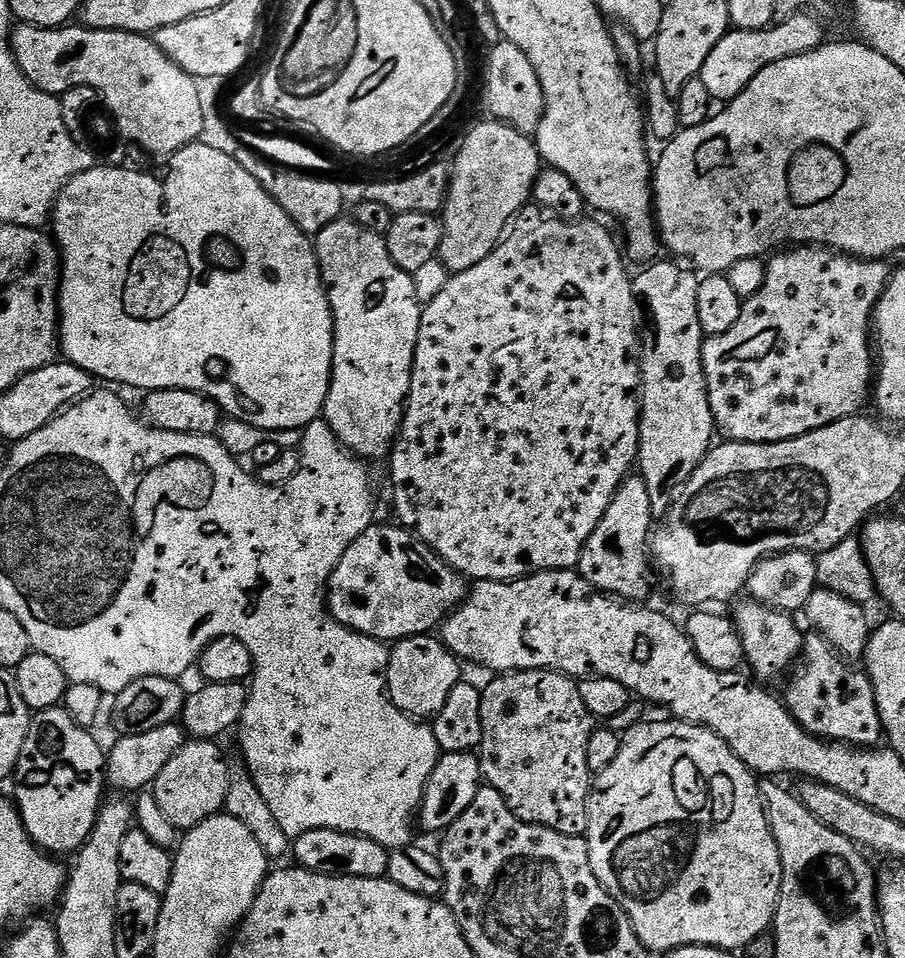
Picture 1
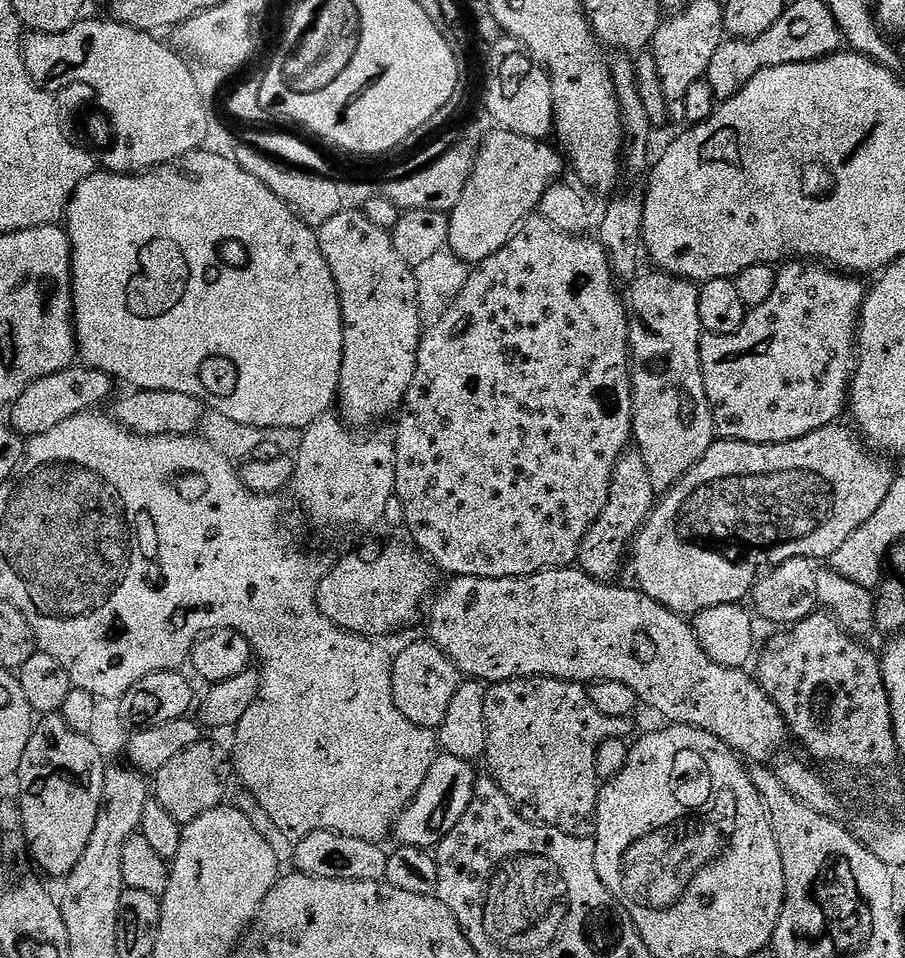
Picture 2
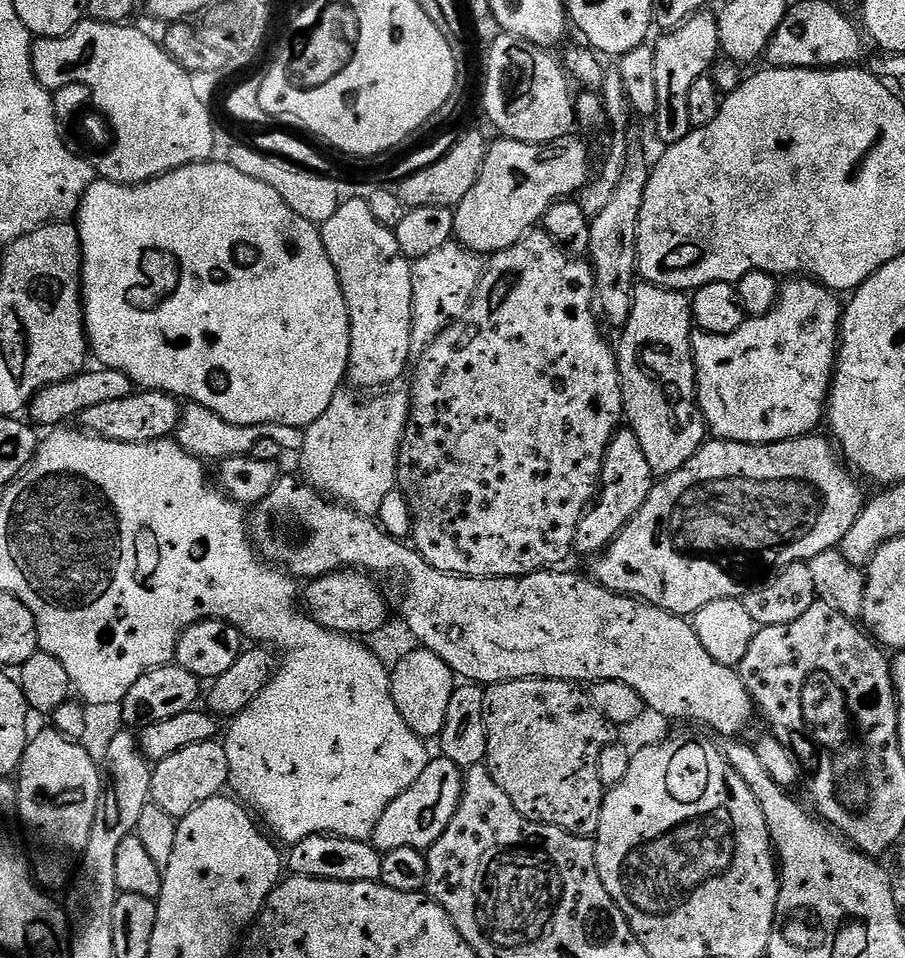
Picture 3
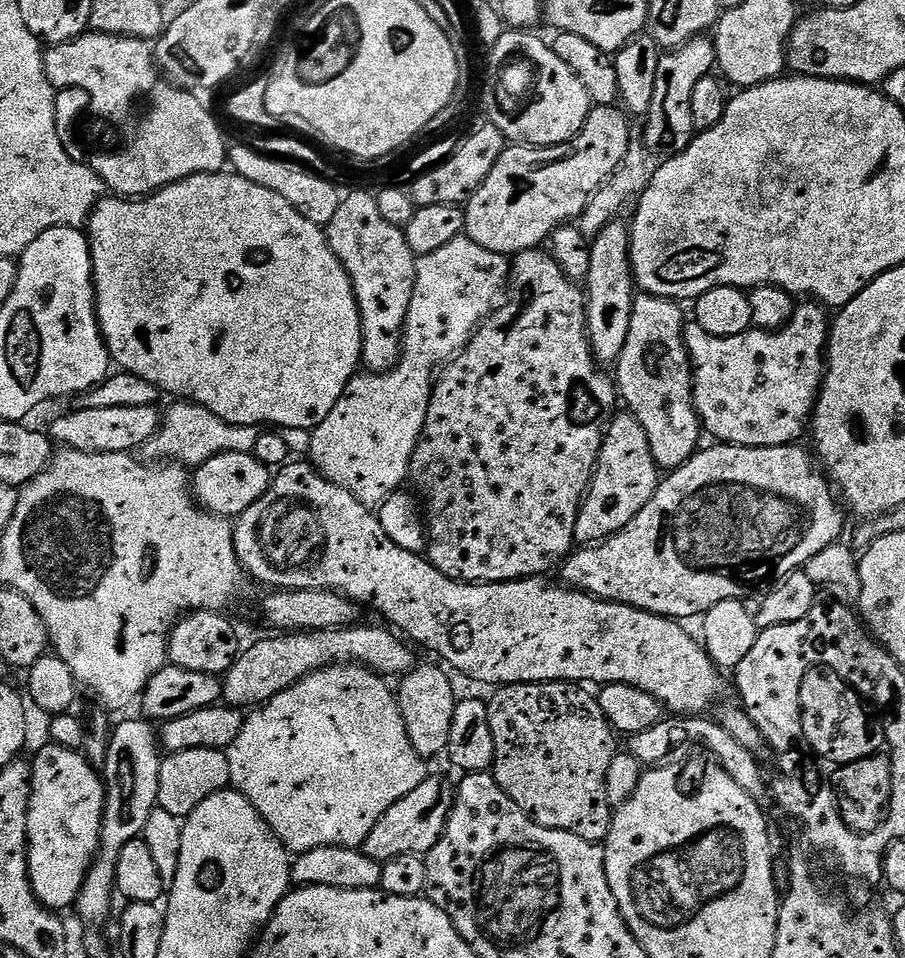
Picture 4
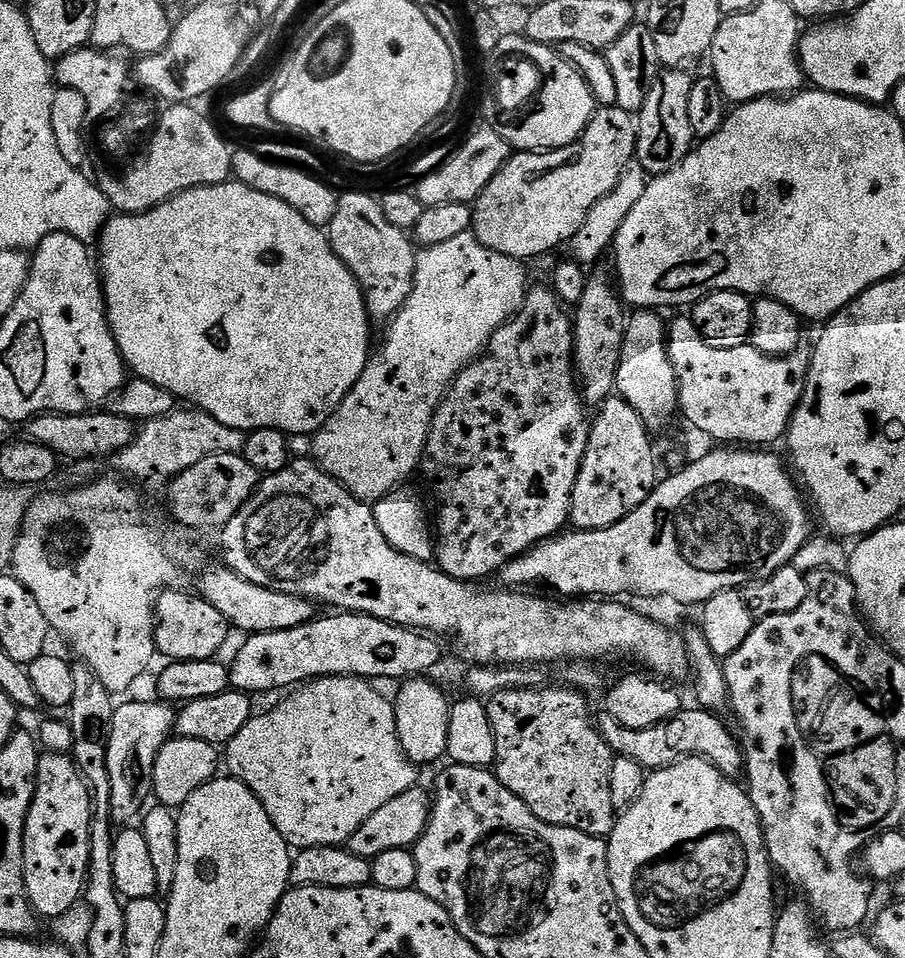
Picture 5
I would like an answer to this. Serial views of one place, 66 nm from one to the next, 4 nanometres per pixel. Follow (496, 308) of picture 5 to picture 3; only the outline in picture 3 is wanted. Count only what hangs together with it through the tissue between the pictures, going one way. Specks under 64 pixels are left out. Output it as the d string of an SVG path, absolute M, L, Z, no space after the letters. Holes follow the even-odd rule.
M450 242L442 246L442 250L434 250L434 254L426 254L426 258L415 261L412 266L412 347L416 350L427 348L438 334L472 304L472 295L480 285L482 260L477 253L465 248L459 242ZM341 390L334 394L334 402L326 406L326 414L318 418L309 428L304 429L305 445L298 453L303 479L325 497L331 498L361 516L375 517L386 502L386 494L397 491L396 467L400 457L400 443L404 441L404 431L410 415L410 396L407 391L384 390L363 400L355 391Z

